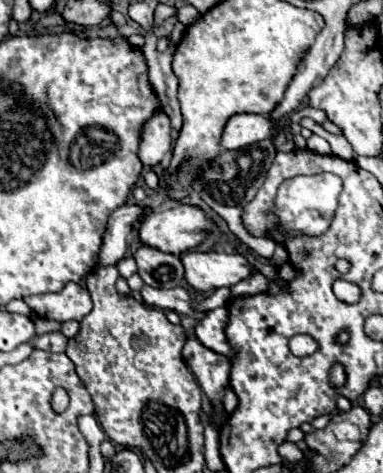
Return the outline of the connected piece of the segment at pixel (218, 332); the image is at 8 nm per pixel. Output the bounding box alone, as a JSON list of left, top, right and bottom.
[195,307,233,361]

